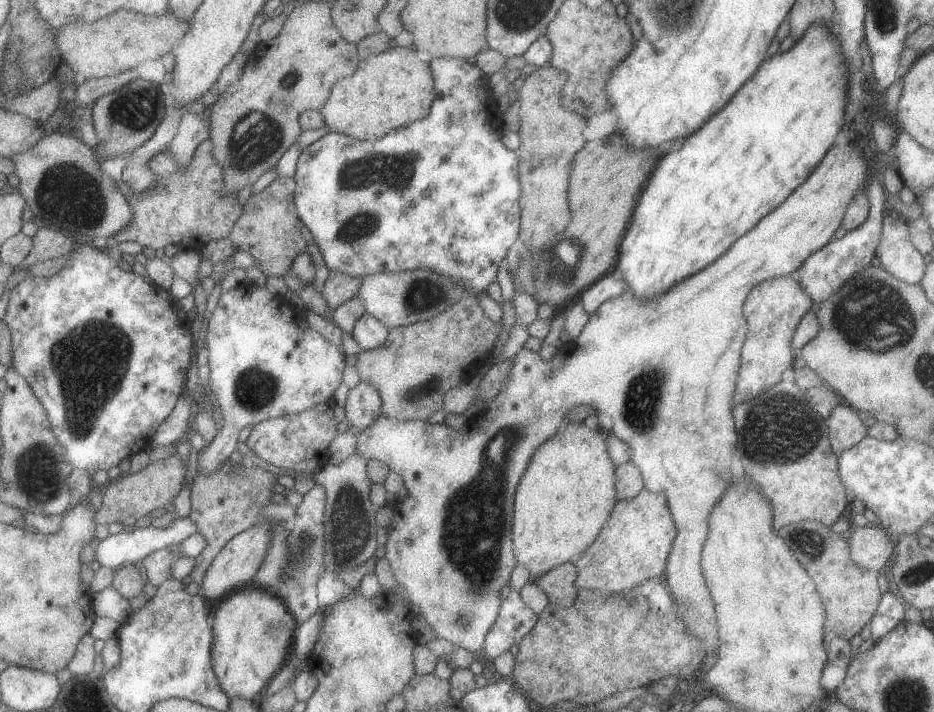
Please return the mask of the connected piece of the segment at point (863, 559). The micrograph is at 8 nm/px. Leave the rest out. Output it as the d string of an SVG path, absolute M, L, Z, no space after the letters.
M882 526L854 527L848 539L852 560L862 568L883 572L884 564L896 550L893 536Z

